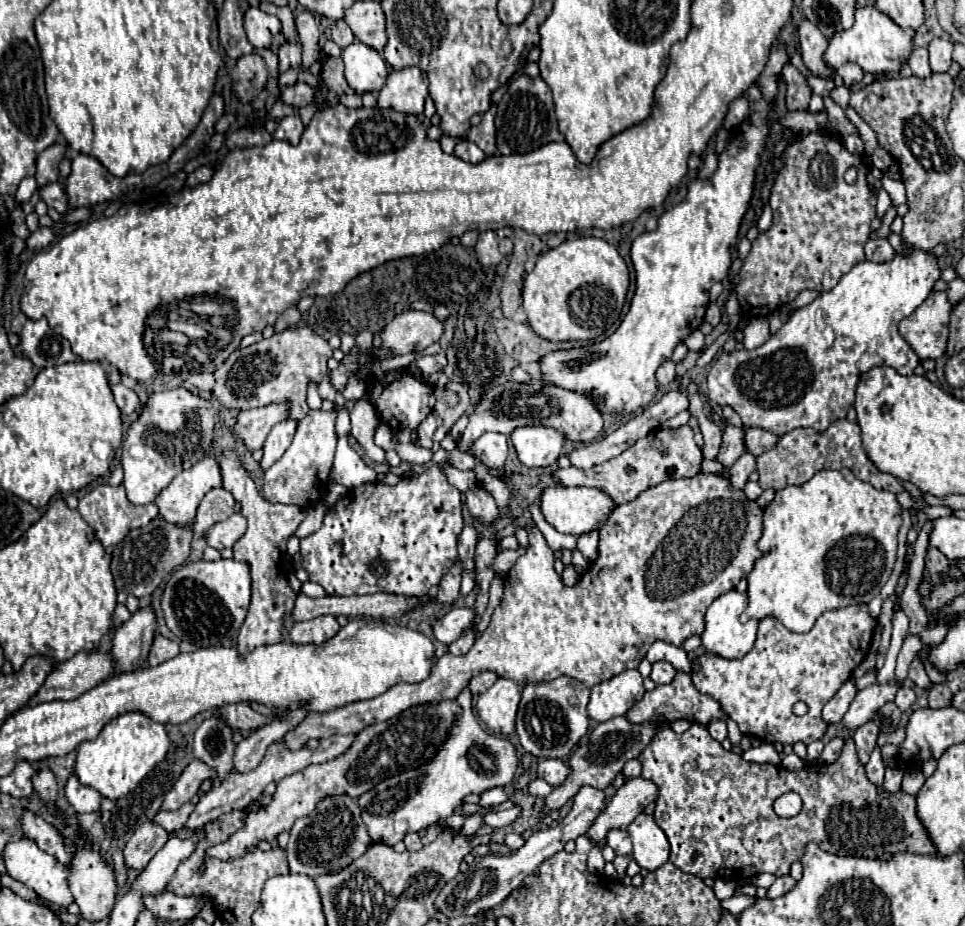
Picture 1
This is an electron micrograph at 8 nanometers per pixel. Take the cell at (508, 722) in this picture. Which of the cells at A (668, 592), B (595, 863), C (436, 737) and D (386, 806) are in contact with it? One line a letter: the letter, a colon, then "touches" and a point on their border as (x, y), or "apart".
A: touches (511, 679)
B: apart
C: apart
D: touches (491, 731)

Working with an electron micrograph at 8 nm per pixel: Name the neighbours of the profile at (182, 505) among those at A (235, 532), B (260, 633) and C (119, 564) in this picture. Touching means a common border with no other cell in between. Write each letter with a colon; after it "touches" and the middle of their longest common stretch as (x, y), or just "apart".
A: apart
B: touches (220, 471)
C: touches (173, 523)

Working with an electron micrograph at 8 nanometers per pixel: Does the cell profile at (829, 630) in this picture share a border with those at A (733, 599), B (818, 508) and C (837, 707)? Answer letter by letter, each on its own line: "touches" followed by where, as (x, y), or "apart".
A: touches (744, 654)
B: touches (814, 622)
C: touches (830, 699)

